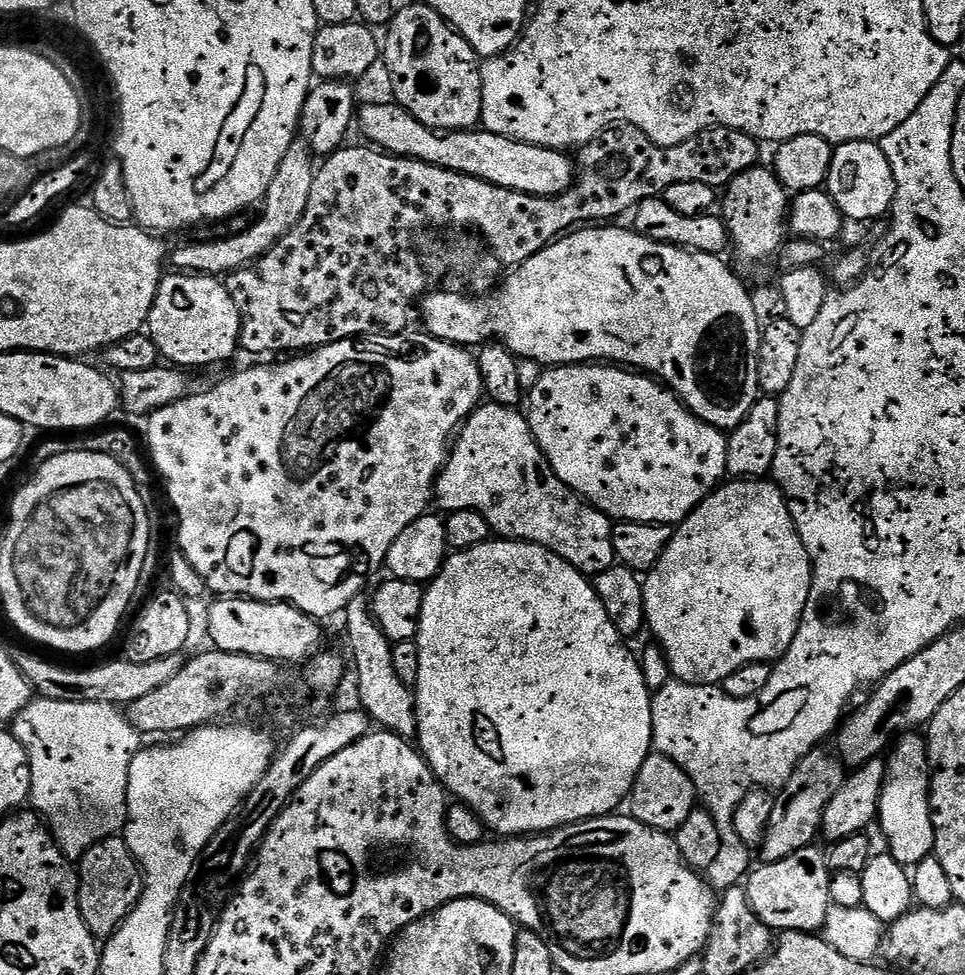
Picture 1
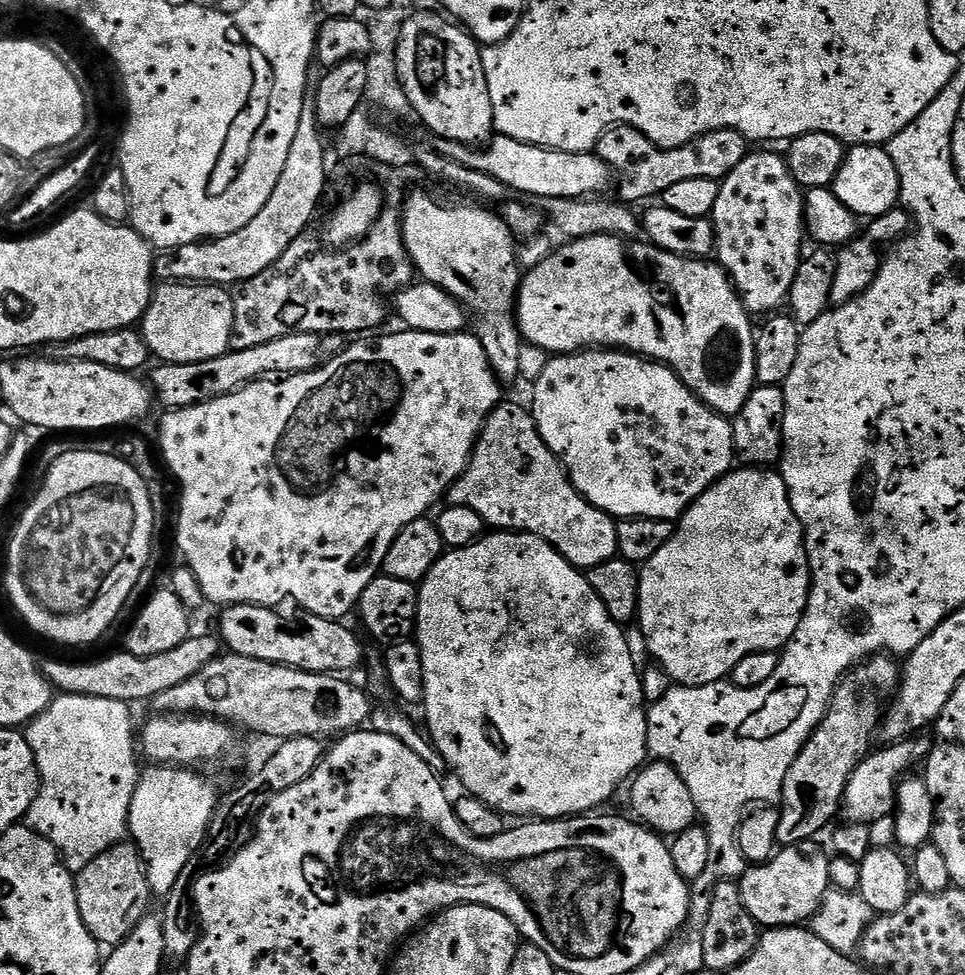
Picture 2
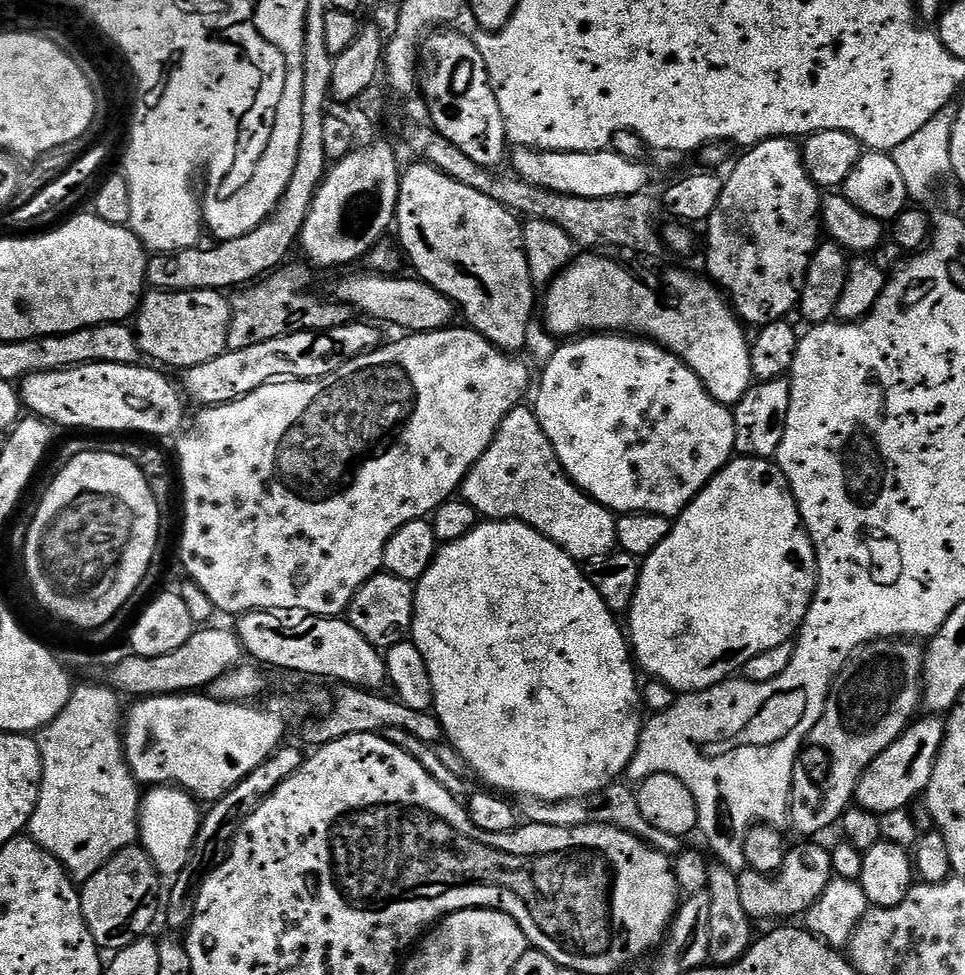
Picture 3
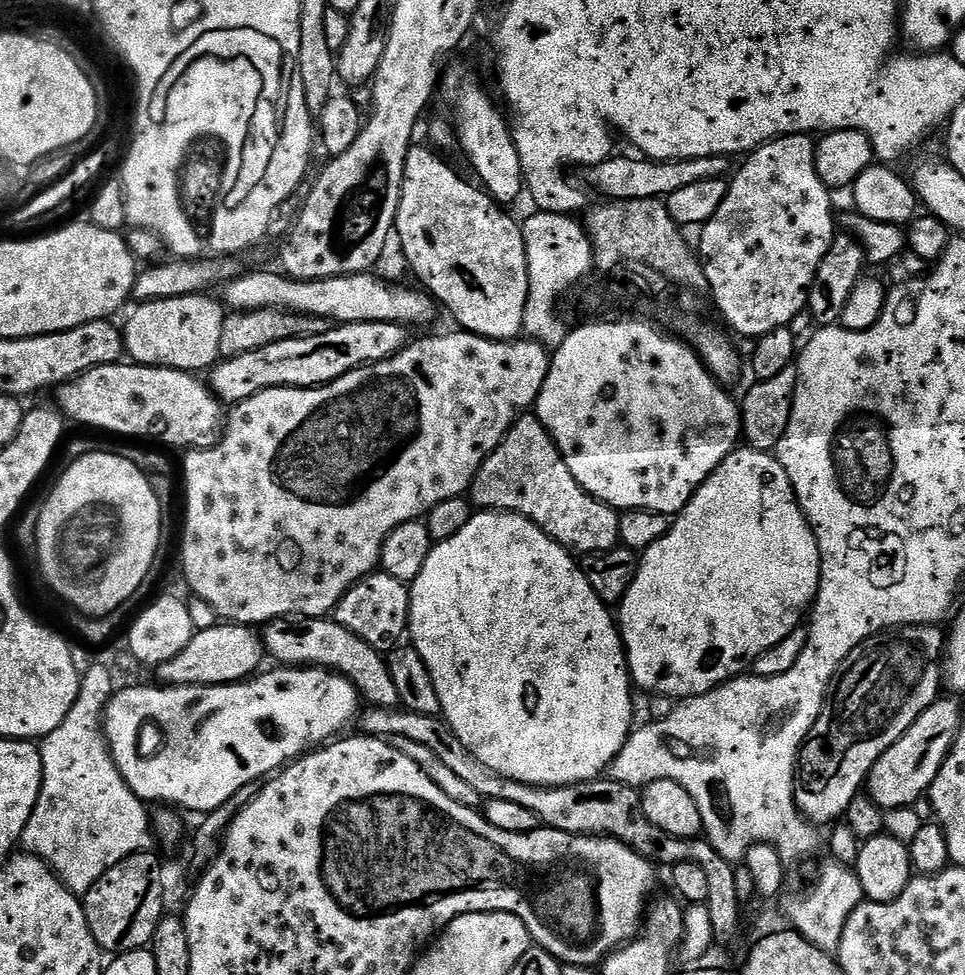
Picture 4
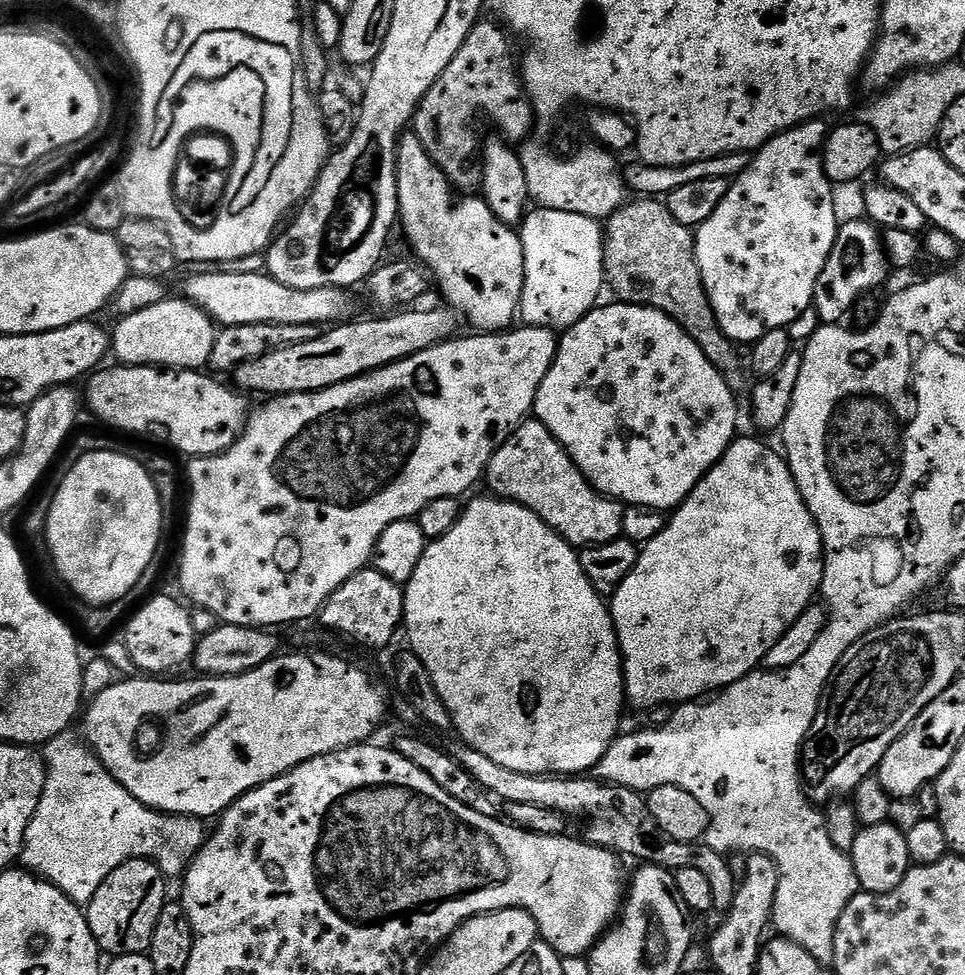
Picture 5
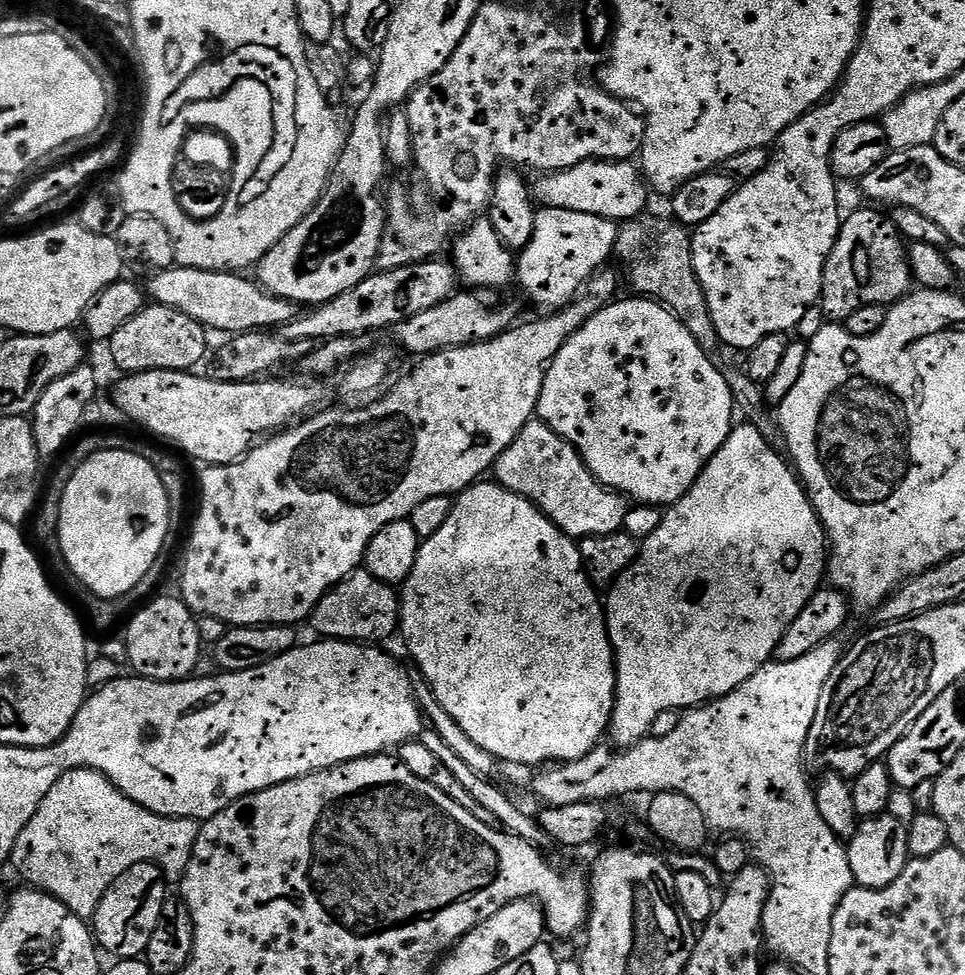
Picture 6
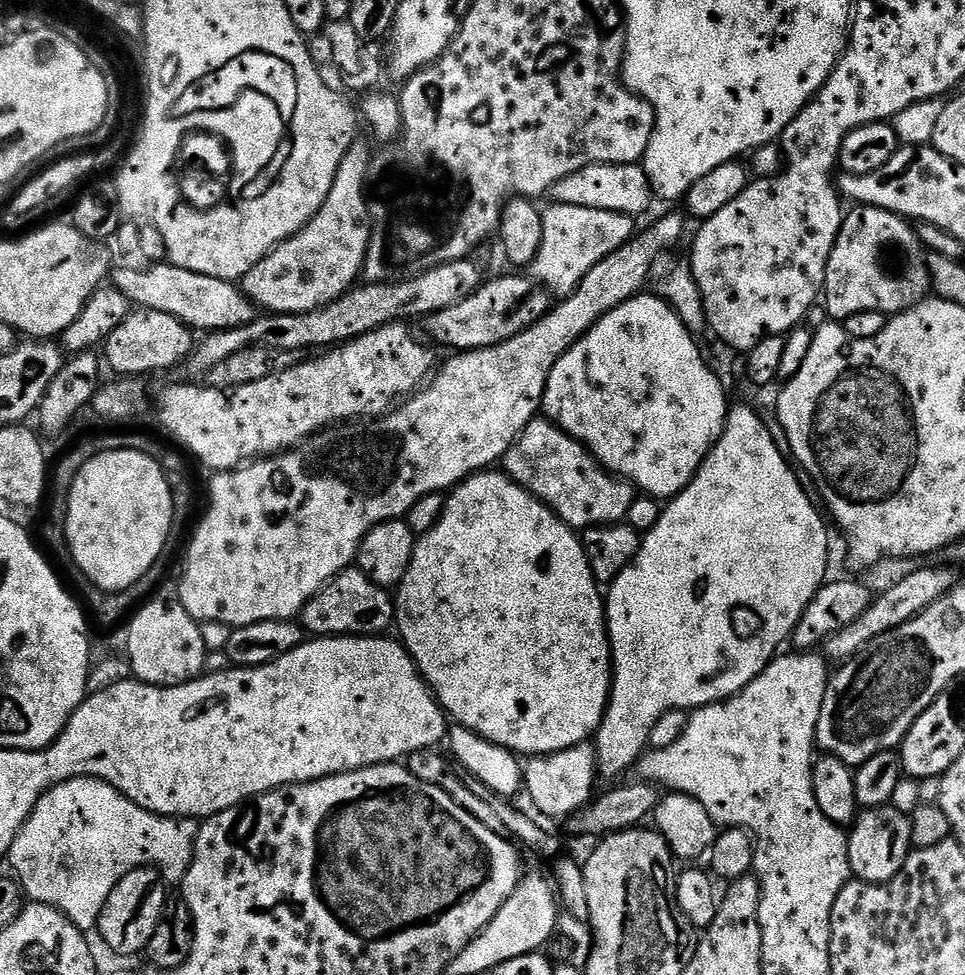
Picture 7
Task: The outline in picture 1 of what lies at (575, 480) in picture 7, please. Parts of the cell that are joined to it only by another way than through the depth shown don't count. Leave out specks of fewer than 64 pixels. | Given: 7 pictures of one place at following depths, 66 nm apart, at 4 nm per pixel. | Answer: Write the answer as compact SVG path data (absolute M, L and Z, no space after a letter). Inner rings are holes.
M484 402L474 409L459 429L448 461L436 480L434 500L437 505L440 503L439 511L444 514L458 510L474 510L482 514L497 537L525 540L549 548L589 578L610 570L617 563L612 541L613 521L604 512L593 508L587 500L577 496L566 486L566 482L562 482L562 478L558 478L558 474L554 474L546 454L534 438L532 427L528 425L527 415L516 408Z

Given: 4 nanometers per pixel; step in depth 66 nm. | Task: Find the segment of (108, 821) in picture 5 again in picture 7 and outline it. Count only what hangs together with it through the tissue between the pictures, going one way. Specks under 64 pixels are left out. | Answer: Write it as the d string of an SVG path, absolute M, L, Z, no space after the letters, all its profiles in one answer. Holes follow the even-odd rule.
M85 778L83 780L68 780L64 784L57 784L55 788L45 792L36 804L36 809L30 814L30 818L20 828L16 836L16 841L12 844L12 849L8 851L7 859L12 860L12 868L16 871L15 879L22 889L25 897L29 901L37 904L49 904L52 908L57 908L61 914L74 926L78 926L80 931L88 934L99 925L102 906L106 906L106 898L110 898L110 890L118 886L118 882L126 874L130 874L135 868L147 868L149 866L158 869L165 885L185 883L188 880L190 862L194 858L196 849L196 836L200 833L200 824L192 818L173 818L171 816L159 816L153 812L147 812L142 806L138 806L130 798L126 798L114 786L110 786L104 780L93 780Z

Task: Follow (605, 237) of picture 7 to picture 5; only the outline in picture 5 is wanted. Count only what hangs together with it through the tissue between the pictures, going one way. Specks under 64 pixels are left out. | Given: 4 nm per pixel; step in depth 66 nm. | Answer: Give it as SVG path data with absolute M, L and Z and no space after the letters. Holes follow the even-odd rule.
M537 207L529 211L519 229L524 247L524 285L520 299L519 319L529 328L548 328L563 334L597 307L600 291L604 292L604 235L605 229L599 219L582 214L568 214L560 208Z

